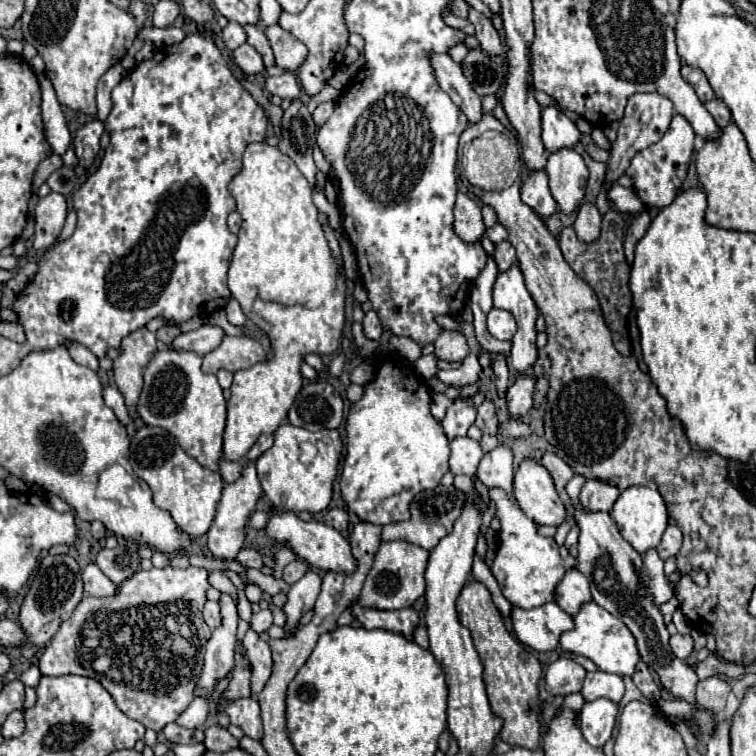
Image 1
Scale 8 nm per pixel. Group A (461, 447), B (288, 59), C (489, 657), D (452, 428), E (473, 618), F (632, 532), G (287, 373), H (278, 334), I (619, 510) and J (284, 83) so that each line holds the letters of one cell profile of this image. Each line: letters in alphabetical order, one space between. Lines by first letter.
A
B
C E
D
F I
G H
J

